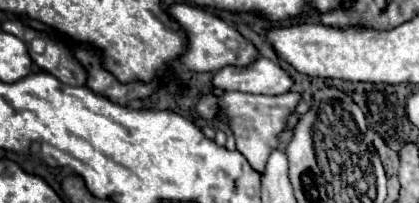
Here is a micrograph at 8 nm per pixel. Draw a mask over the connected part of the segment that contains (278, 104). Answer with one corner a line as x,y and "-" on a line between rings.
223,92
221,96
205,94
199,98
197,114
205,120
215,120
219,116
225,116
229,128
237,138
237,150
247,158
247,162
257,172
263,172
267,154
271,154
271,150
279,146
279,132
283,130
287,116
293,112
299,100
301,96
295,92
287,92
281,96
255,96
243,92

